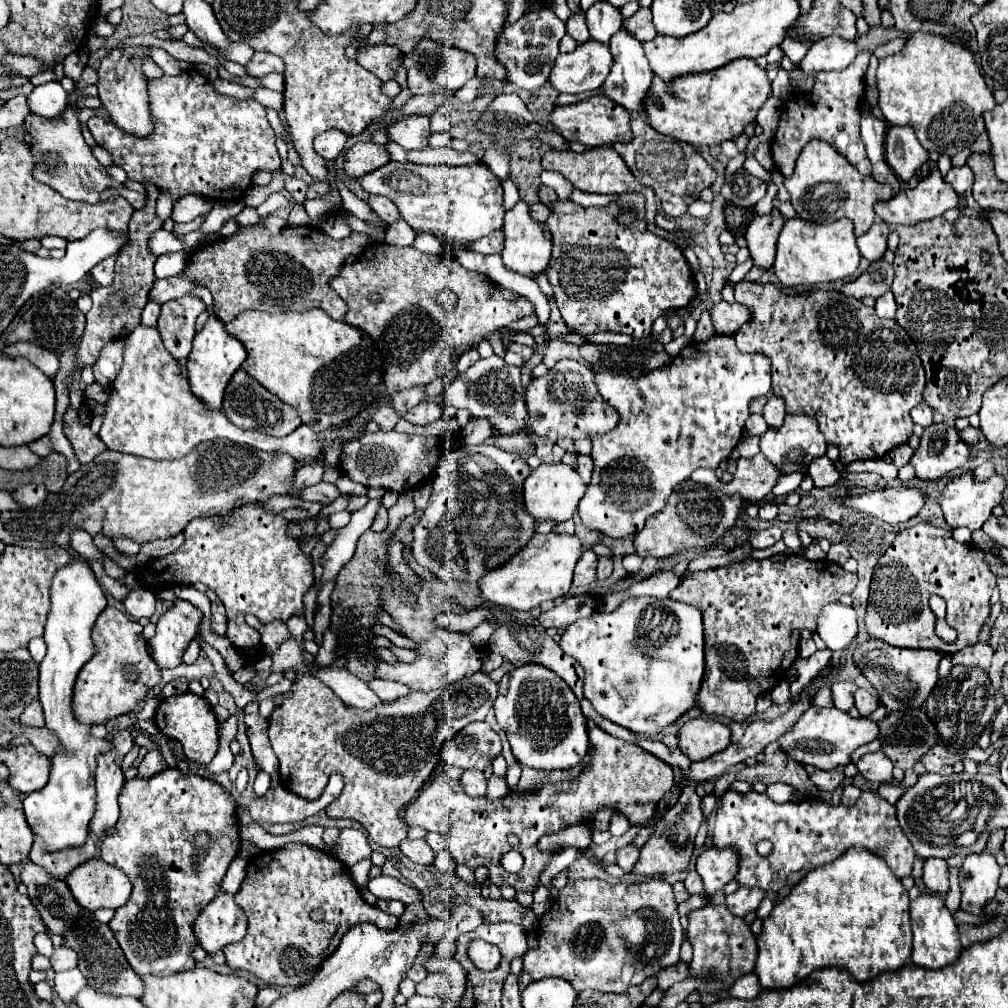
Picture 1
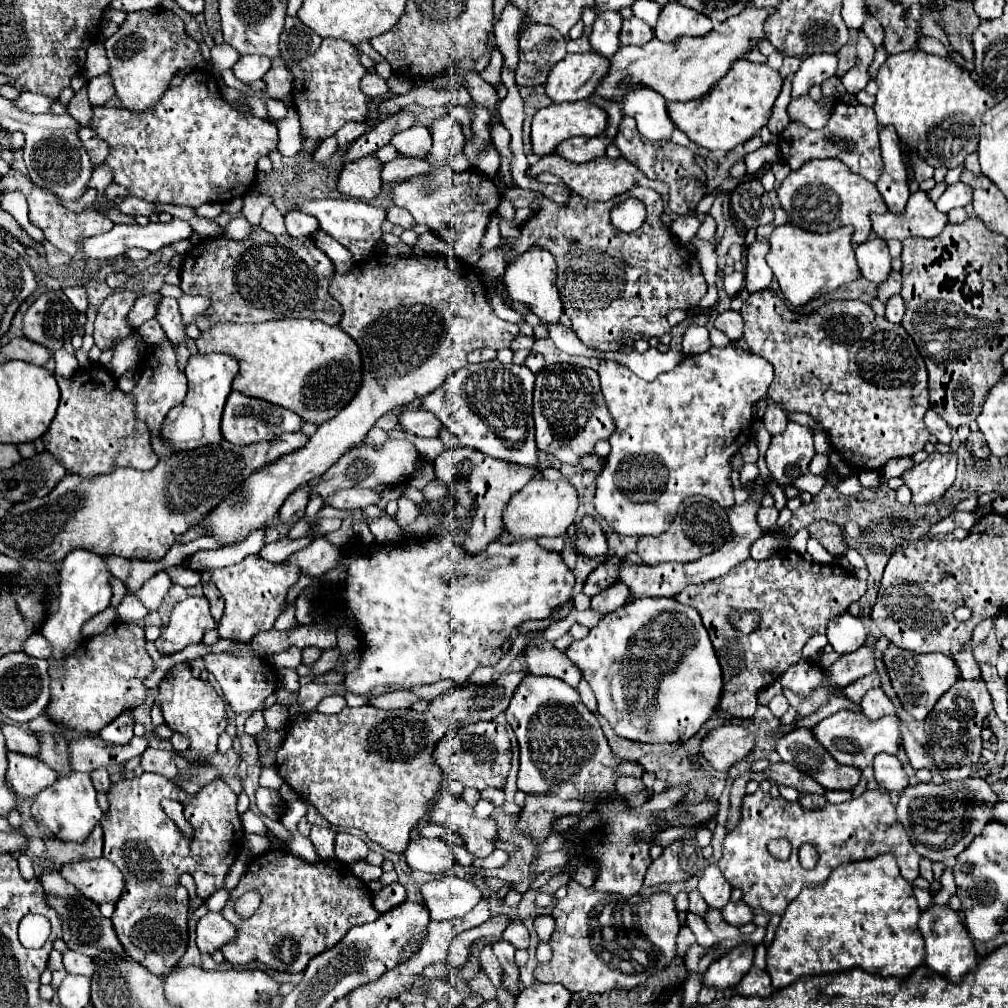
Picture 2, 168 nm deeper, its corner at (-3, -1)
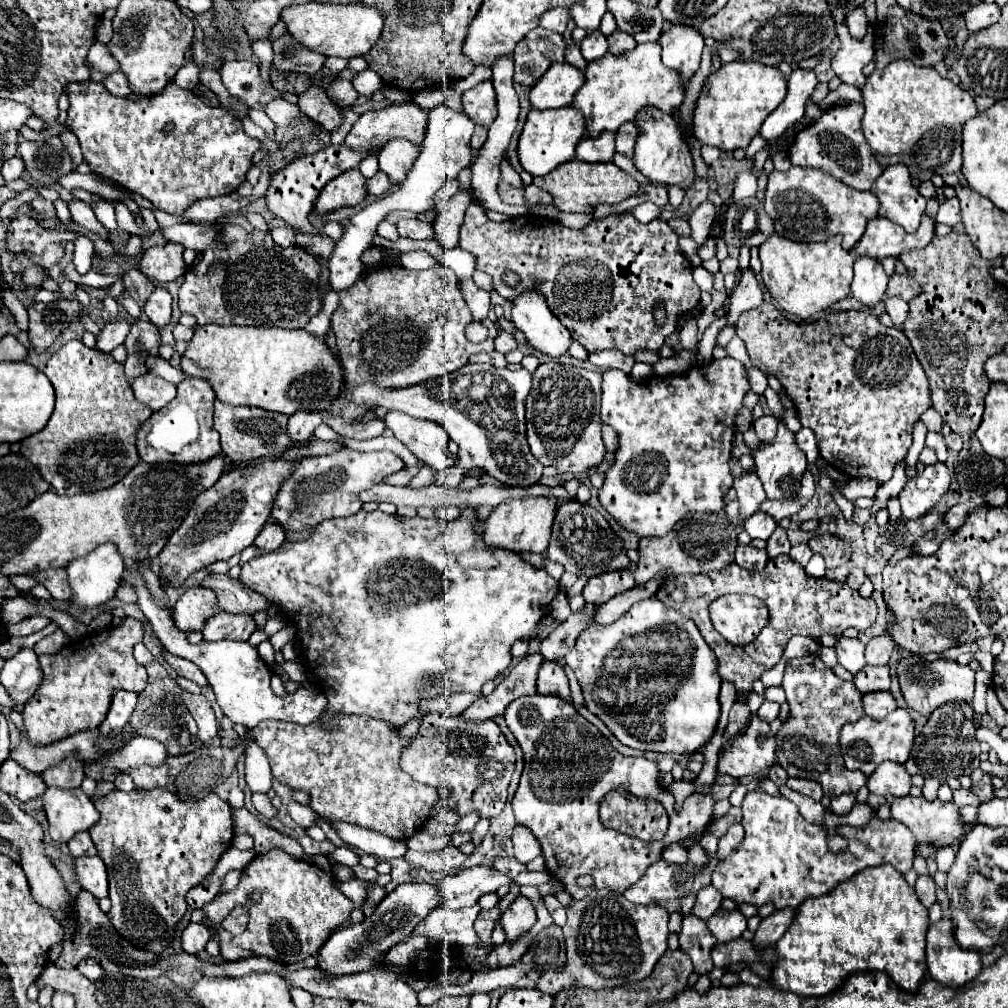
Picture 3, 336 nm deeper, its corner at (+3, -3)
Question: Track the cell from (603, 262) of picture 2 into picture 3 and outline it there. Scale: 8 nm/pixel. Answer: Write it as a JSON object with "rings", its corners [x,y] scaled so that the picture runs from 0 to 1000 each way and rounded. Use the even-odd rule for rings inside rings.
{"rings":[[[466,202],[462,208],[462,218],[456,226],[456,246],[470,252],[472,268],[488,274],[490,288],[498,296],[508,300],[522,290],[538,290],[550,313],[583,349],[605,345],[611,345],[621,353],[629,353],[633,347],[653,349],[659,341],[659,335],[673,325],[675,313],[694,302],[694,286],[687,278],[687,262],[673,246],[673,232],[657,218],[635,222],[627,212],[615,212],[589,218],[579,228],[567,228],[532,212],[506,216],[502,220],[488,220],[474,202]],[[502,268],[516,272],[518,278],[512,286],[506,286],[498,280]],[[651,300],[657,300],[663,308],[663,317],[657,325],[651,323],[647,313]]]}

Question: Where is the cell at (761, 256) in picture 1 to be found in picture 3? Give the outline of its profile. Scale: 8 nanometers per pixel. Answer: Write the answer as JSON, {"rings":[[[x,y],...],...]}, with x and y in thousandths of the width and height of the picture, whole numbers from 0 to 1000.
{"rings":[[[742,266],[736,270],[730,286],[724,290],[724,304],[722,304],[722,315],[720,321],[730,323],[732,313],[740,308],[748,308],[756,302],[756,288],[754,282],[748,276],[748,270]]]}

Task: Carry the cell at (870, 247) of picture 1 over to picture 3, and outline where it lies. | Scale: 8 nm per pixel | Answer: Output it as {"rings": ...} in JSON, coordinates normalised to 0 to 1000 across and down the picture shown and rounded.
{"rings":[[[861,254],[849,256],[847,260],[847,278],[845,278],[845,294],[857,304],[869,304],[877,298],[881,274],[871,258],[863,258]]]}

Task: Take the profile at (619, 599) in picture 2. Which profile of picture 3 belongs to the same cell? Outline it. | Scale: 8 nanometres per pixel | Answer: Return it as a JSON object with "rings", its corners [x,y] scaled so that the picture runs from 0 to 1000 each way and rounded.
{"rings":[[[581,599],[581,603],[573,609],[567,609],[562,617],[558,617],[552,625],[548,625],[536,641],[536,649],[542,655],[558,657],[558,653],[569,643],[573,629],[585,621],[585,613],[589,611],[591,599]]]}

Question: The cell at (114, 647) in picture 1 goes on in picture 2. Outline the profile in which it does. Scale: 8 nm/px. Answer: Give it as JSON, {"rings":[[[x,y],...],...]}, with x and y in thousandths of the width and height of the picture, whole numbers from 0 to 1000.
{"rings":[[[115,617],[105,623],[105,627],[87,633],[75,645],[71,653],[63,659],[50,659],[50,698],[46,708],[63,720],[73,724],[87,724],[97,728],[123,704],[131,704],[143,698],[149,685],[143,681],[143,675],[151,669],[153,657],[143,643],[143,623],[137,619]]]}

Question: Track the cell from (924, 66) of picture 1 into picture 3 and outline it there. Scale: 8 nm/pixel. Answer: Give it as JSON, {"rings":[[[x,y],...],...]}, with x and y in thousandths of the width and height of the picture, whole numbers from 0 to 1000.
{"rings":[[[889,60],[859,77],[855,101],[859,105],[855,133],[875,167],[897,163],[909,179],[923,179],[927,173],[937,175],[952,169],[954,125],[970,113],[962,91],[935,77],[927,67],[911,67],[903,60]]]}

